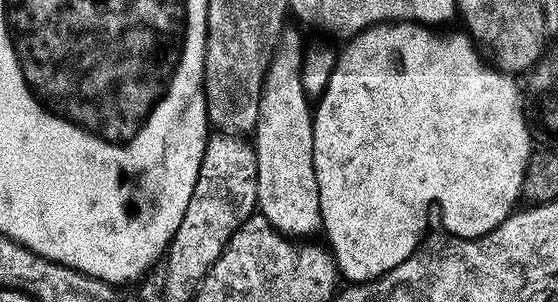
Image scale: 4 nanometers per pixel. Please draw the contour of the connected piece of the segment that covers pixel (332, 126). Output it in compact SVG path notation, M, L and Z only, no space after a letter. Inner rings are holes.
M393 21L391 23L378 23L360 32L358 35L353 35L351 39L343 44L342 49L339 48L336 56L336 64L334 65L332 76L330 77L329 85L322 97L319 98L318 104L315 106L312 117L312 128L314 129L314 173L318 177L318 197L320 198L320 221L322 224L323 234L328 234L326 240L327 246L330 248L333 255L336 257L337 266L340 268L340 274L349 284L369 283L372 279L380 279L387 271L392 271L398 265L402 265L402 261L406 261L416 252L422 240L425 238L428 227L428 214L432 211L432 206L440 207L440 219L444 222L443 230L450 235L457 235L463 239L479 239L481 235L489 235L503 219L508 218L513 214L514 208L521 202L522 196L522 181L526 173L526 165L528 159L534 150L532 144L532 135L528 132L530 128L530 119L526 114L526 99L520 96L520 87L515 83L513 76L509 72L501 71L499 67L493 65L481 52L478 50L477 44L473 42L467 34L461 35L439 35L439 30L433 29L431 26L423 23L405 23L403 21Z

